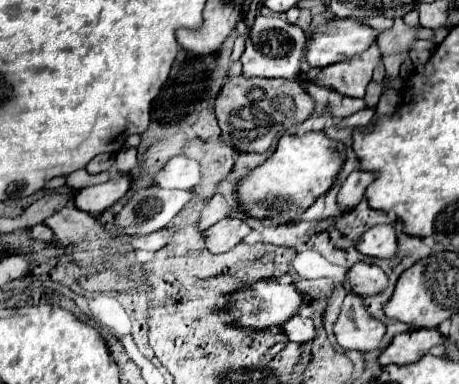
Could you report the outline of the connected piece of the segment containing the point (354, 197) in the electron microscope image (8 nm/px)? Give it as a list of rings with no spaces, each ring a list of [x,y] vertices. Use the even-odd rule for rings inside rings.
[[[357,169],[357,171],[353,171],[349,177],[347,177],[347,181],[343,183],[343,187],[341,187],[341,191],[339,191],[339,203],[343,205],[343,207],[355,207],[361,199],[363,199],[363,195],[365,195],[365,189],[375,181],[375,173],[373,171],[363,171],[363,169]]]

